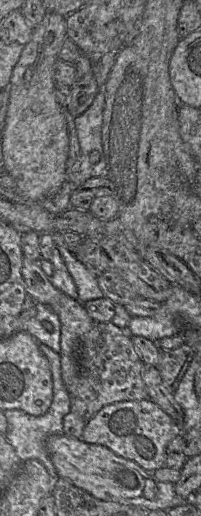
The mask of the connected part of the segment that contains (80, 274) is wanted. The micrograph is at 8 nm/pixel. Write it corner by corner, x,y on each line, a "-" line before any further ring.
53,232
52,238
59,249
68,271
72,276
78,291
78,301
82,304
89,300
99,299
104,296
98,284
98,276
91,272
66,246
63,233

